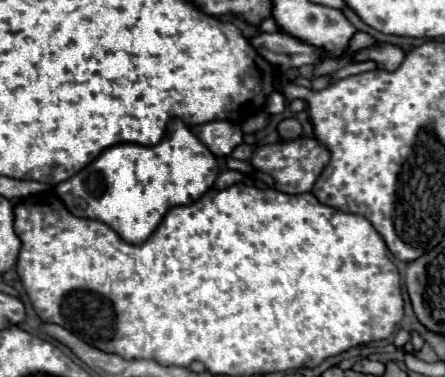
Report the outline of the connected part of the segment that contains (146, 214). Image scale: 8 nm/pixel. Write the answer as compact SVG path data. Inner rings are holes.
M173 117L159 145L113 145L77 175L59 183L55 191L75 217L103 221L125 241L143 243L171 207L197 201L215 183L217 175L219 165L213 153L179 117Z

